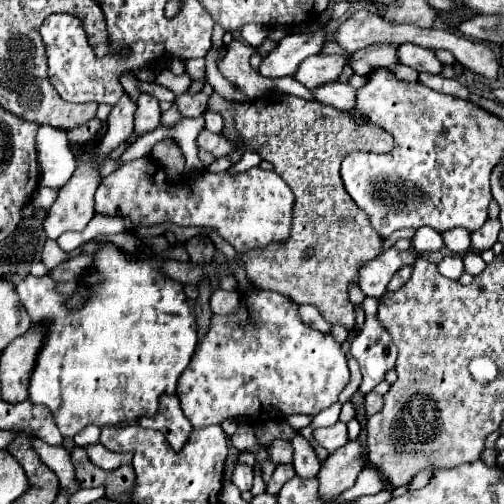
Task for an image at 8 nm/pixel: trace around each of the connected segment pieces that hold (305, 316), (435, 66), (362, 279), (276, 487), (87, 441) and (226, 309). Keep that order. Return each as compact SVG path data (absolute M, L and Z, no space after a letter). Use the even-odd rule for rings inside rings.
M302 304L302 306L298 306L298 314L300 314L304 324L308 324L310 328L316 328L316 330L320 330L324 334L328 334L330 328L332 328L332 324L326 324L326 320L320 316L320 312L314 306L304 306Z
M402 44L398 48L398 58L402 64L406 64L418 72L440 74L440 70L442 70L442 64L434 56L434 52L428 48L418 48L418 44Z
M394 248L386 250L374 260L368 260L358 268L358 286L366 298L378 298L386 292L386 284L404 264L412 264L418 254L398 252Z
M278 464L272 478L270 478L270 482L268 482L266 492L268 494L278 494L282 484L286 484L286 480L290 480L292 476L294 476L294 466L292 464Z
M90 426L90 428L84 428L82 432L78 432L78 434L74 436L74 442L76 442L76 446L86 448L86 446L90 446L90 444L96 444L96 442L98 442L98 436L100 436L100 430L94 428L94 426Z
M214 290L212 298L210 298L210 308L216 316L228 316L228 314L234 314L240 306L240 292L234 290L234 292L226 292L226 290Z

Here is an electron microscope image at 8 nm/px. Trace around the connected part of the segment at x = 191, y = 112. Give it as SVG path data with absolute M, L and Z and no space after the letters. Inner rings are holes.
M198 92L198 94L182 94L176 98L176 104L178 104L178 110L184 118L198 118L204 114L206 110L206 102L208 102L208 96Z

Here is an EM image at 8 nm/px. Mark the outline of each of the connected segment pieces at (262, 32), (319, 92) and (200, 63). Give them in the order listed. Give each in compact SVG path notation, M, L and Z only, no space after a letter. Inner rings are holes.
M246 24L246 26L240 30L240 34L242 34L242 38L244 38L250 46L254 46L254 48L258 48L258 46L262 44L262 40L268 36L266 28L264 28L264 26L258 26L258 24Z
M330 82L330 84L322 84L322 86L316 86L310 90L312 96L318 100L318 102L324 102L324 104L330 104L338 110L350 110L354 108L354 88L350 88L348 84L344 82Z
M204 58L188 60L186 62L186 74L190 74L192 80L204 80L204 76L206 76L206 72L204 72Z

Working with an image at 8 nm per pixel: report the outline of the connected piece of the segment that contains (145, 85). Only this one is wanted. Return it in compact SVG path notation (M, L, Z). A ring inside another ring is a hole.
M140 82L140 91L143 93L151 93L152 96L158 98L159 101L172 102L176 96L167 88L157 85L155 82Z

